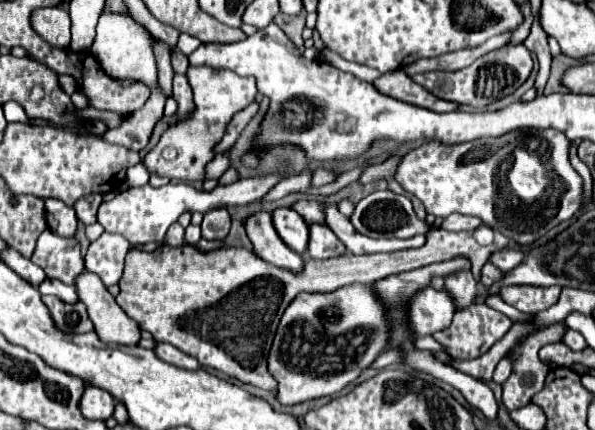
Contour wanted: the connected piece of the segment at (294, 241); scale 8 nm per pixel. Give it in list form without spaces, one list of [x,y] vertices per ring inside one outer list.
[[[279,208],[273,212],[273,224],[283,242],[295,250],[297,254],[303,254],[309,244],[309,224],[293,210],[293,208]]]

